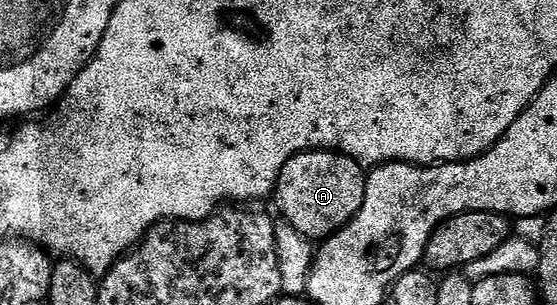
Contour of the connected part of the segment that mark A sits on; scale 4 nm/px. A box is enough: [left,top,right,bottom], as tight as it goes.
[275,150,367,242]

